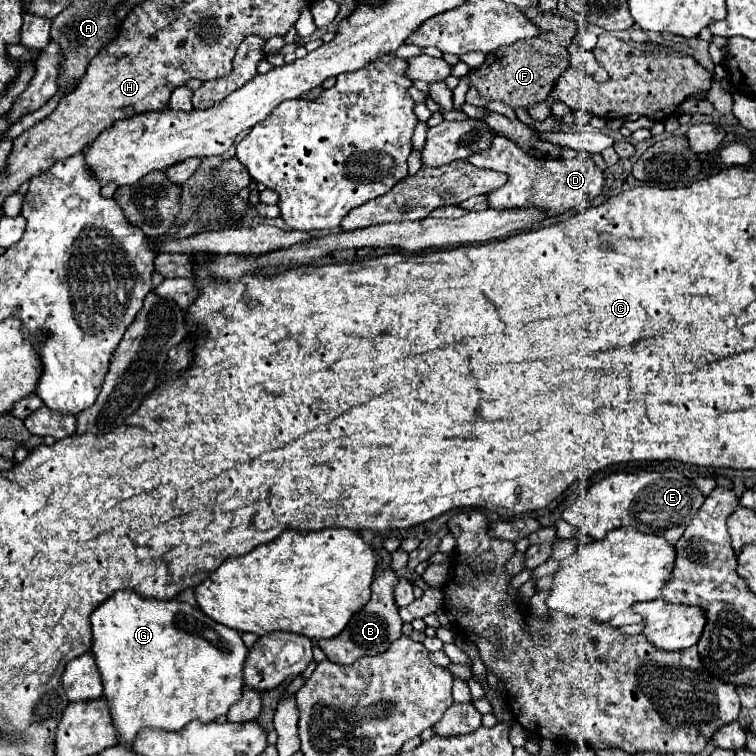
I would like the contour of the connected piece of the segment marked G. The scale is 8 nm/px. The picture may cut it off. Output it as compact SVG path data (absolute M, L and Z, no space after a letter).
M117 591L93 611L91 629L91 653L103 681L103 699L107 701L113 727L119 735L119 745L129 751L133 749L137 733L143 729L181 731L193 719L211 723L241 699L241 669L247 657L247 647L241 641L241 635L217 621L211 621L201 613L201 609L195 609L189 603L181 603L177 599L145 599L131 591Z

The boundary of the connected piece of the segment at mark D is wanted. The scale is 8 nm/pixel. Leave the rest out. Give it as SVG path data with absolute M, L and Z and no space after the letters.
M495 137L489 151L475 153L467 159L475 167L487 167L493 171L507 173L507 183L497 191L489 193L489 207L509 209L509 207L543 207L551 215L563 213L585 201L597 197L603 189L603 173L595 165L591 153L579 153L575 159L537 159L527 155L515 143L505 137Z

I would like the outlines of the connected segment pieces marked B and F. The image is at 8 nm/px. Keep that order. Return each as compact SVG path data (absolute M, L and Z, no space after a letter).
M379 571L375 575L375 581L371 585L371 601L357 611L351 621L347 623L347 627L343 629L343 633L339 633L335 639L321 639L319 647L325 651L327 659L333 663L341 663L341 665L351 665L355 659L363 657L363 655L377 655L383 653L395 639L401 637L401 617L399 617L399 607L395 603L393 597L393 589L399 583L399 577L391 571Z
M539 7L523 9L523 13L533 23L537 23L541 35L529 41L517 41L509 47L499 47L497 51L487 55L481 67L469 71L467 77L471 87L475 87L481 97L489 101L501 101L511 109L529 111L529 107L543 103L549 97L557 77L569 67L567 47L571 45L571 39L575 35L575 23L557 13L543 13Z

